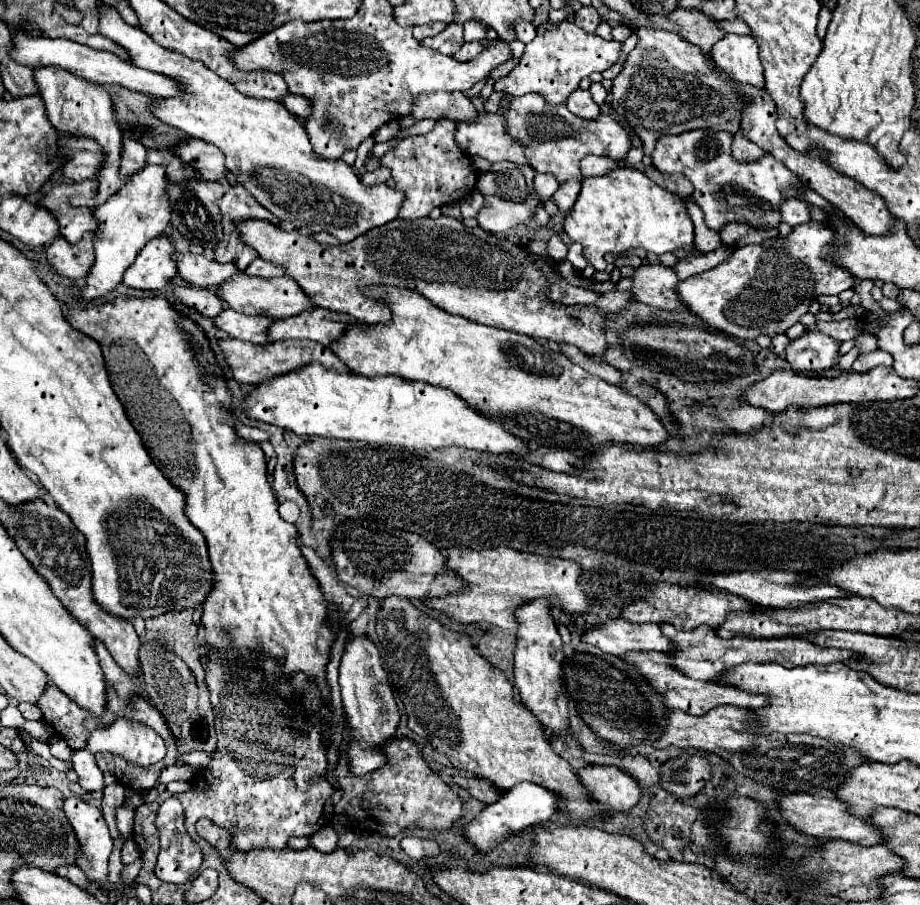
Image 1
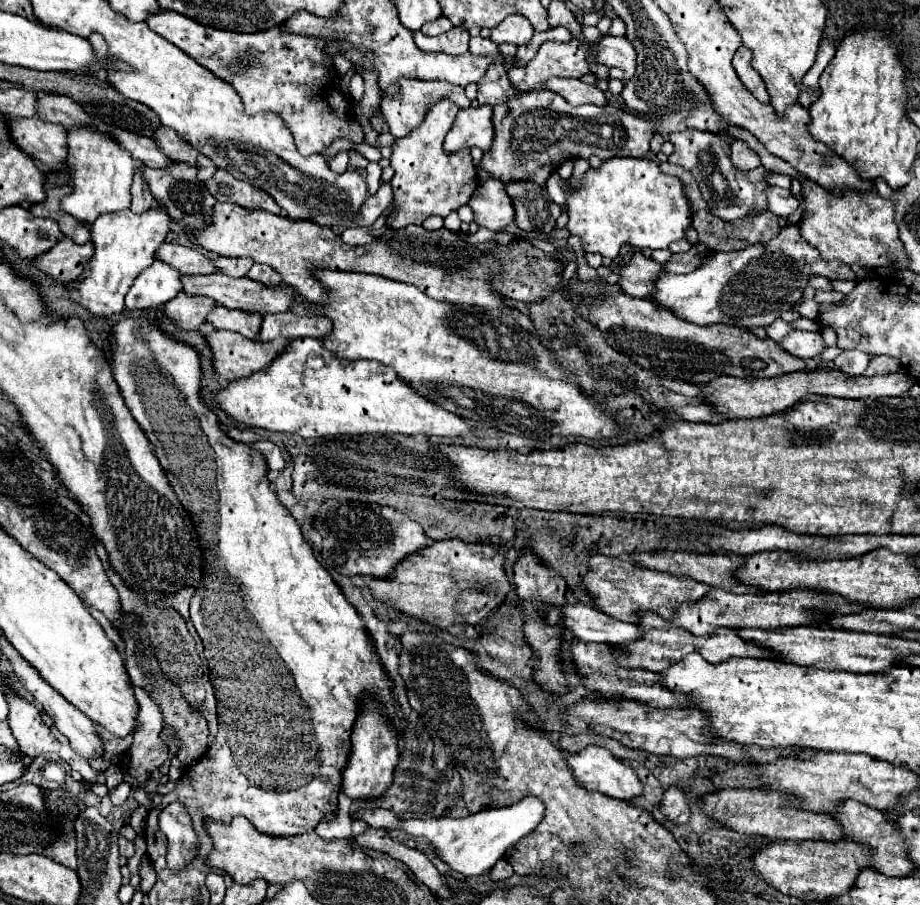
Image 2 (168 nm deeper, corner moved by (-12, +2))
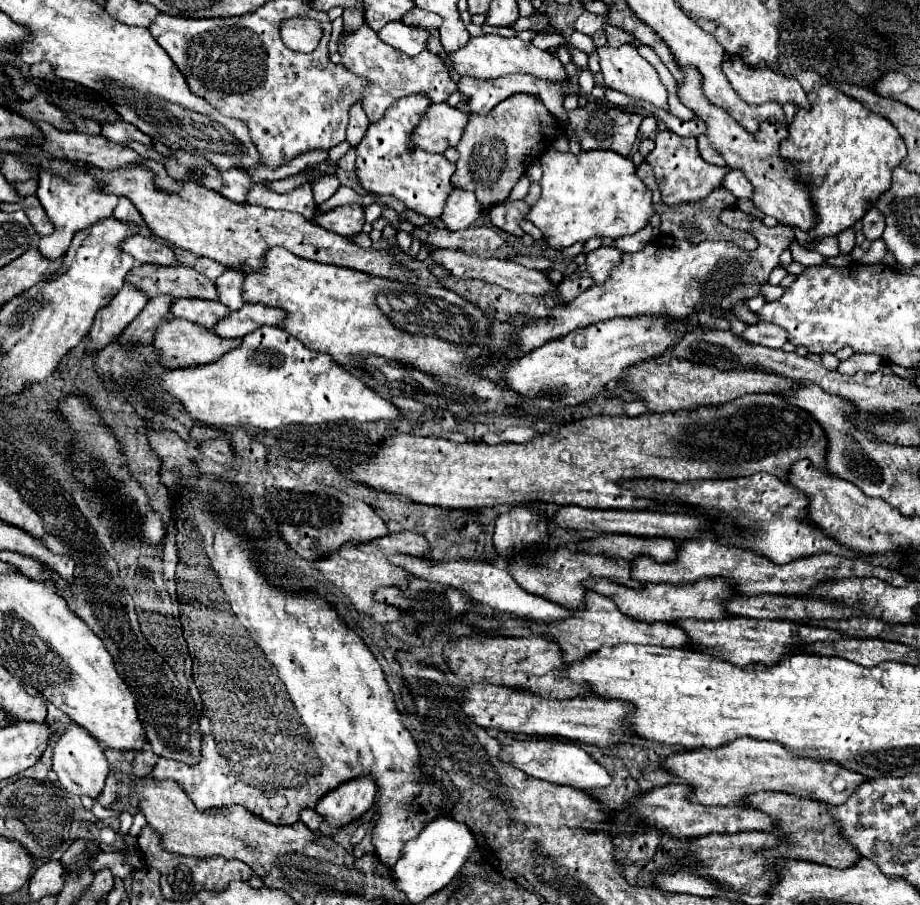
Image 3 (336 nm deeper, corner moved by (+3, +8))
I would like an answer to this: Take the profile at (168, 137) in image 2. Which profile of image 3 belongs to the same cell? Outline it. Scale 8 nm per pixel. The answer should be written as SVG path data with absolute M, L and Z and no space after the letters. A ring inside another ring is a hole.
M126 121L104 123L104 125L100 125L100 129L102 129L102 135L112 143L130 145L132 141L136 141L136 143L142 143L146 147L152 147L152 141L148 139L148 135L144 135L142 131L138 131L134 125L126 123Z

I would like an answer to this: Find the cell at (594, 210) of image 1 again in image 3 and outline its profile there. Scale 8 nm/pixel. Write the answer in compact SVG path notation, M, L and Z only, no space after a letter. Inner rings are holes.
M550 147L540 155L540 165L542 195L526 219L542 231L548 247L570 247L590 237L620 239L646 227L654 215L652 191L636 177L634 163L616 151L580 151L574 155Z

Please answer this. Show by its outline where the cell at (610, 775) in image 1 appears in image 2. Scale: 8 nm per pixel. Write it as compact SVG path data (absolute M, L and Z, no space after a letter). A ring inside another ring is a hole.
M587 747L567 759L575 779L589 791L599 791L621 801L631 801L643 793L637 773L613 757L607 749Z

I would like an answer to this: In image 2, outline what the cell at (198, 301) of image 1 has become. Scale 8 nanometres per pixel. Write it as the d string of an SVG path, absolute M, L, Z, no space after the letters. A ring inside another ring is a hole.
M179 293L175 299L171 299L165 305L165 313L169 319L173 319L181 329L199 329L205 321L211 309L215 309L215 301L209 297L199 297L199 295L187 295Z

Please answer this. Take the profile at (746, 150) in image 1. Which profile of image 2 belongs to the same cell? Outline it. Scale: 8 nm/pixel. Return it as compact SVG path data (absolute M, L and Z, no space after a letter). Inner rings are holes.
M733 141L731 143L731 163L741 171L751 171L761 165L761 157L745 141Z

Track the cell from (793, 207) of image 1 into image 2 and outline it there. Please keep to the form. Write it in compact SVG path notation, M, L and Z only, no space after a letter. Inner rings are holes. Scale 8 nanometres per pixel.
M773 187L767 193L769 197L769 211L779 217L789 217L799 209L797 199L791 195L791 191L785 191L781 187Z

